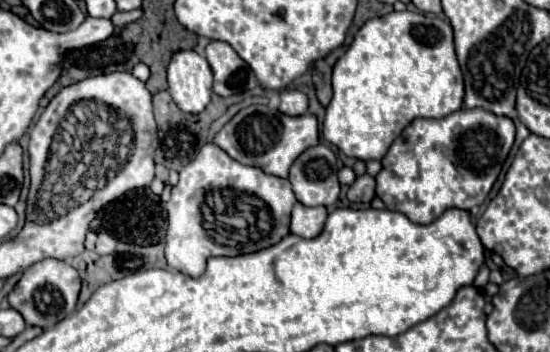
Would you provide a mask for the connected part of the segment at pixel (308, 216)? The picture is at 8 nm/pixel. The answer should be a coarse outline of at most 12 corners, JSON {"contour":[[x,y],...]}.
{"contour":[[297,202],[291,234],[315,238],[327,220],[325,206],[309,208]]}

